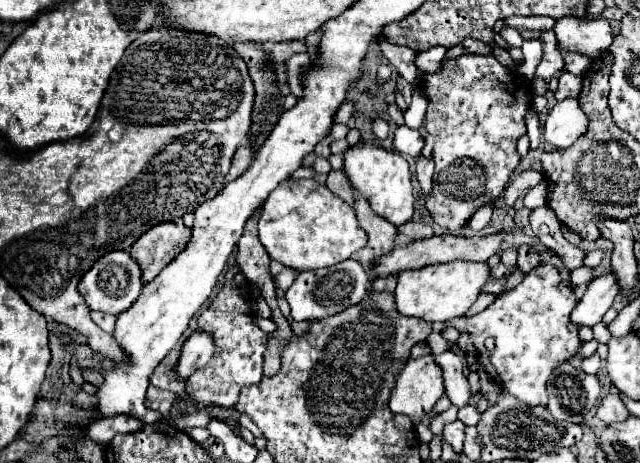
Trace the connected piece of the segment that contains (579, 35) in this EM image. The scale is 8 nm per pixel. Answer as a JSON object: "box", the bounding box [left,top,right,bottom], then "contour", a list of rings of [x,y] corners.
{"box":[555,18,613,58],"contour":[[[561,18],[555,24],[555,36],[557,36],[557,46],[567,52],[567,48],[571,52],[579,52],[585,54],[589,58],[597,58],[599,54],[607,52],[611,42],[613,42],[613,34],[611,34],[611,26],[605,18]]]}

